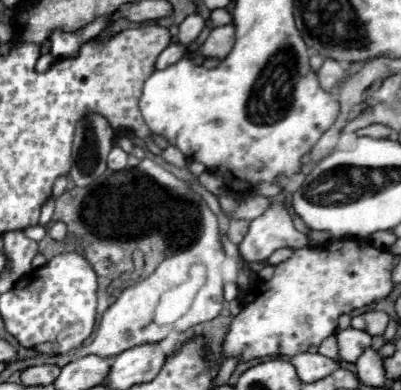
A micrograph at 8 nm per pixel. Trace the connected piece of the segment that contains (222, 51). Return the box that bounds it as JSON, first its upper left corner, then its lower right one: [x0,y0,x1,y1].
[198,24,236,60]

